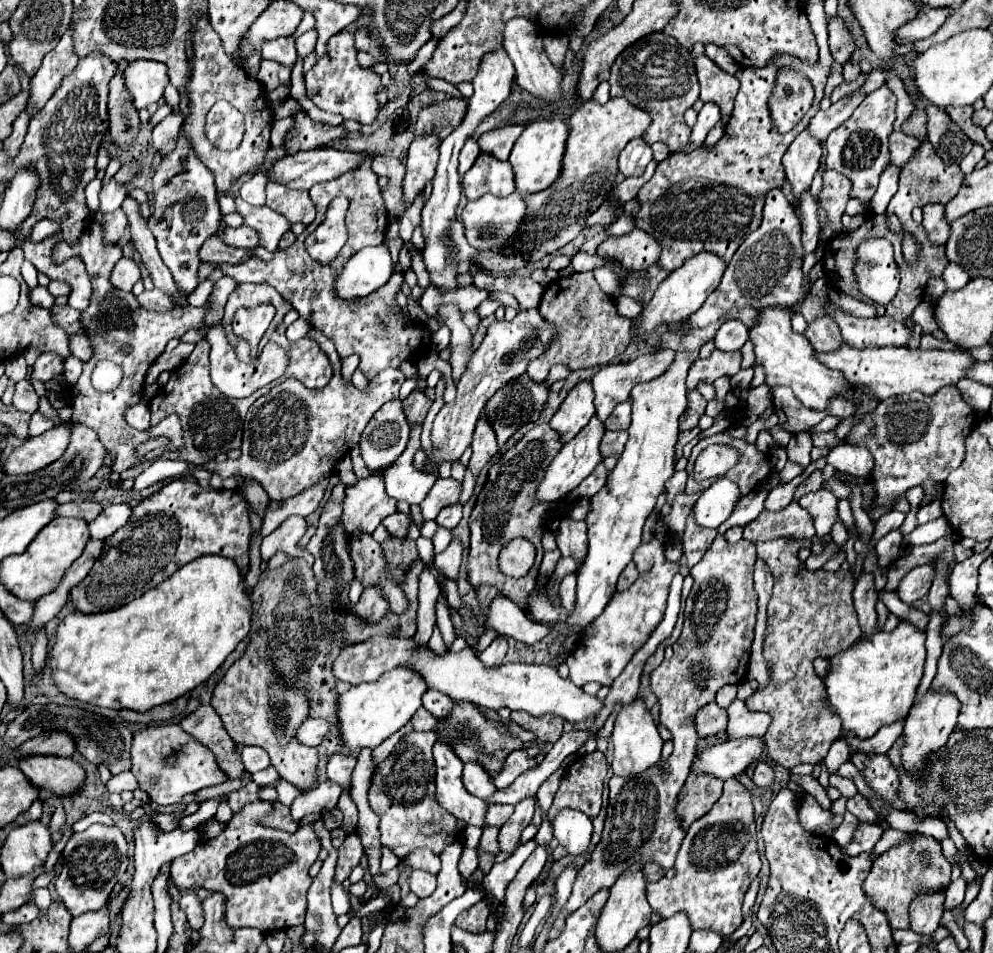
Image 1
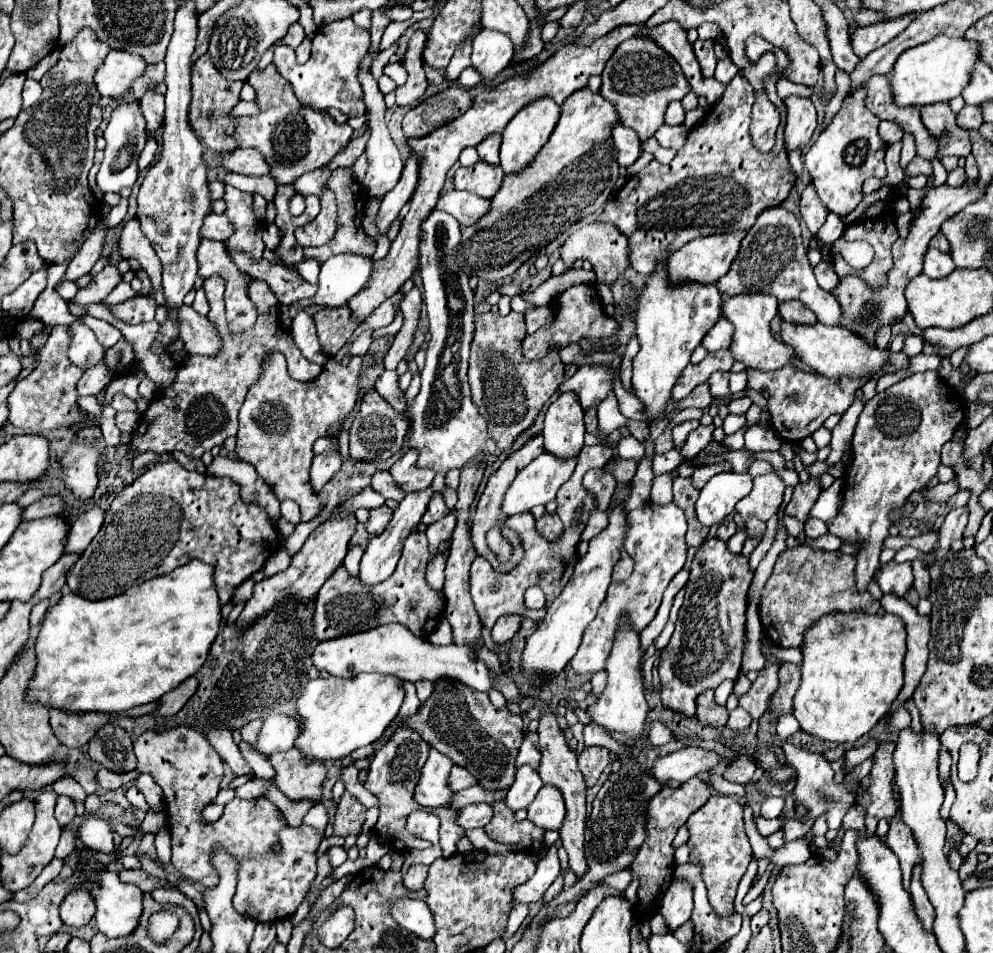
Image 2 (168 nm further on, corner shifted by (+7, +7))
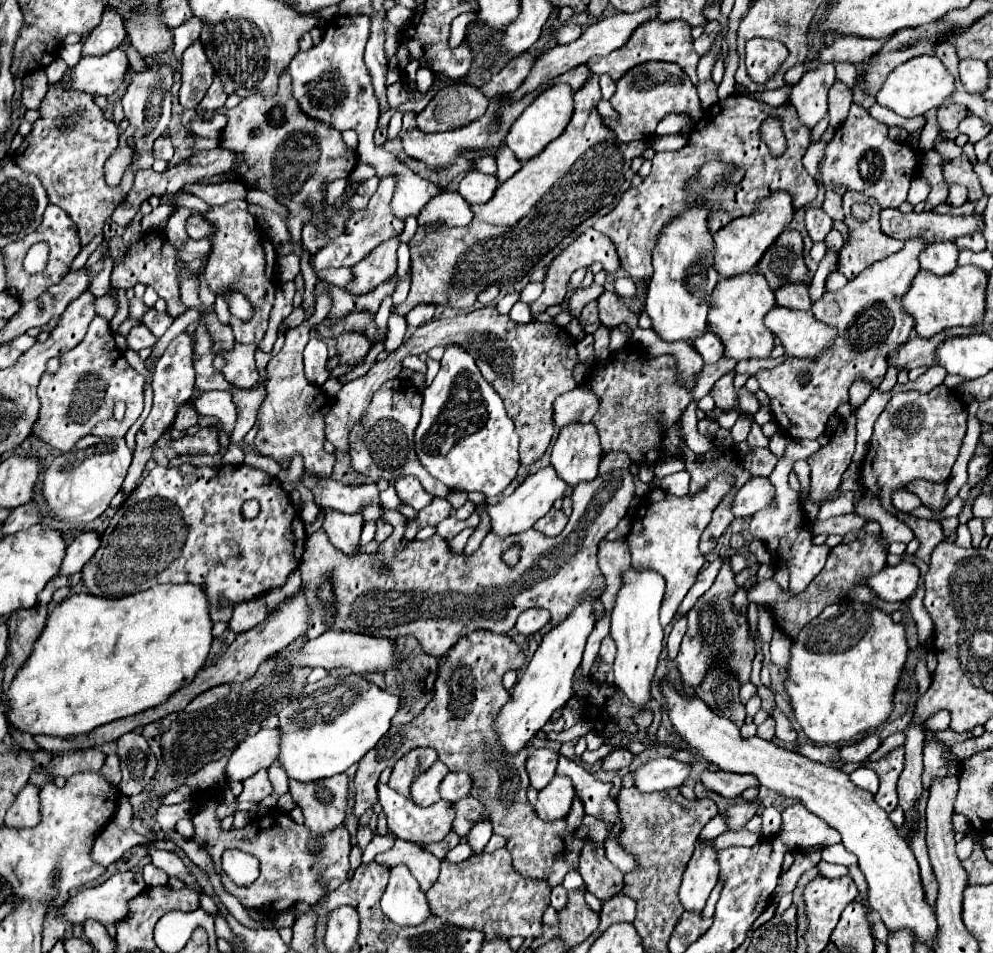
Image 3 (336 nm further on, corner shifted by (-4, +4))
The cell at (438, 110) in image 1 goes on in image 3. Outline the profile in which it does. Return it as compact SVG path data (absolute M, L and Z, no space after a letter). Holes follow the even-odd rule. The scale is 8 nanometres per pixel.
M469 83L447 85L417 115L417 127L423 133L451 131L483 117L487 105L489 99L479 87Z

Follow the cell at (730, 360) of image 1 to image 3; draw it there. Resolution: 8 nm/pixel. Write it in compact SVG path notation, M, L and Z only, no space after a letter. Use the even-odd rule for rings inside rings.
M629 345L623 351L611 355L603 367L595 367L587 379L587 385L595 391L599 397L599 411L593 417L593 423L601 437L601 447L605 453L609 451L625 451L631 461L635 463L647 463L661 457L681 457L687 463L687 471L691 473L691 489L689 493L695 495L699 487L705 487L715 475L727 473L735 479L733 487L723 498L723 503L713 511L711 523L705 527L699 549L703 555L711 553L717 545L717 539L723 535L723 531L729 527L729 523L735 519L729 511L729 505L733 495L741 488L745 481L751 479L747 471L739 467L739 461L735 459L733 451L723 447L713 447L705 455L697 455L687 449L683 437L681 437L681 413L691 401L703 399L713 383L723 377L725 373L731 373L735 369L737 361L733 359L719 359L713 365L705 365L701 373L695 377L693 389L687 391L687 387L679 385L679 371L677 371L677 359L673 355L661 355L651 357L645 349L637 345Z

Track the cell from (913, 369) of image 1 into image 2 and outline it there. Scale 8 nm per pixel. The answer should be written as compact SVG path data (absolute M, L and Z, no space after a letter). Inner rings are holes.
M782 320L780 334L784 344L788 344L800 360L822 376L868 376L868 374L878 376L882 374L884 360L890 360L896 370L908 366L908 356L904 352L890 354L890 350L868 346L868 342L862 336L856 336L838 326L826 326L820 322L816 322L814 326L806 326L806 324L790 324Z

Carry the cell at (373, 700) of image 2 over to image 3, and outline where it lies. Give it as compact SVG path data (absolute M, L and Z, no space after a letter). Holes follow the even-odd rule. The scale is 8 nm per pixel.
M329 675L307 685L279 711L279 729L283 735L279 763L297 781L317 781L343 773L379 743L397 711L399 697L381 691L365 677L347 675L337 679Z

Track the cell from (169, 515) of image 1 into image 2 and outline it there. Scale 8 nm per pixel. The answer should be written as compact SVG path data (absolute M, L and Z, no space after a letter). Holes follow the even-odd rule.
M158 460L132 484L122 488L110 508L106 510L104 524L88 548L80 554L76 564L68 570L68 586L74 594L88 600L104 600L122 594L134 584L142 584L154 576L172 572L190 560L202 560L214 566L216 592L220 606L232 600L234 590L250 578L254 572L266 566L266 560L280 548L280 536L276 524L268 518L266 510L258 504L244 504L240 498L240 486L230 478L198 474L182 468L176 460Z

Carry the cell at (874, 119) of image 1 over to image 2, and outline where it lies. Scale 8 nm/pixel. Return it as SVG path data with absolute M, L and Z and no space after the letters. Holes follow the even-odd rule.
M856 90L846 96L840 112L834 116L830 126L816 138L816 142L804 154L804 168L810 172L818 198L824 206L844 218L862 200L862 184L870 176L886 178L884 152L886 142L878 136L880 118L864 108L864 90Z

